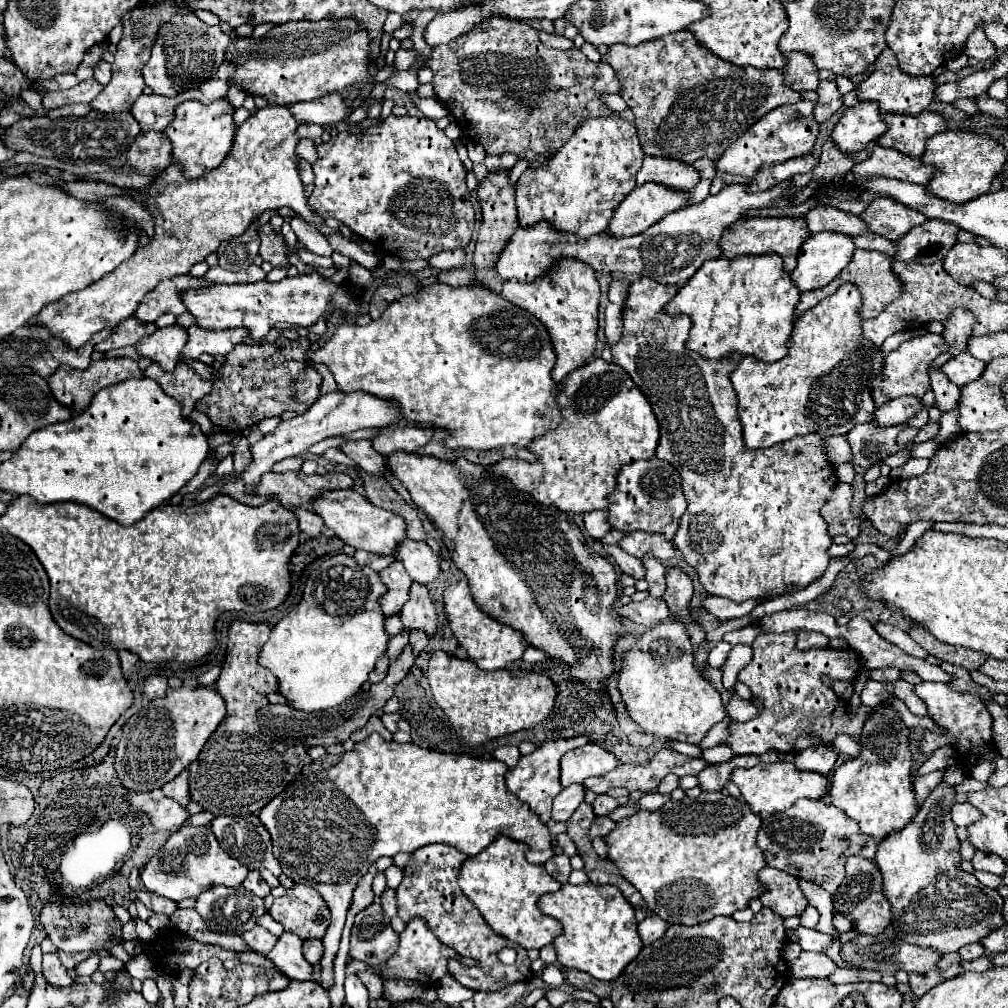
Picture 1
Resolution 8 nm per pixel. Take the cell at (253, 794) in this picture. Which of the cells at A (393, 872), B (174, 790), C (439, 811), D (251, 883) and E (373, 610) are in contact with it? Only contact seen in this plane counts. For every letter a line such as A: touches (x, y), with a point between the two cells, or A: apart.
A: apart
B: touches (188, 783)
C: touches (284, 787)
D: apart
E: touches (262, 665)

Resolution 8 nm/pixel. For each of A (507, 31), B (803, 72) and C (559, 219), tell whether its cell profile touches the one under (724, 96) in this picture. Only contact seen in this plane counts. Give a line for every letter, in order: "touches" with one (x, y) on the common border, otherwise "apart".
A: touches (615, 73)
B: touches (784, 83)
C: touches (638, 139)

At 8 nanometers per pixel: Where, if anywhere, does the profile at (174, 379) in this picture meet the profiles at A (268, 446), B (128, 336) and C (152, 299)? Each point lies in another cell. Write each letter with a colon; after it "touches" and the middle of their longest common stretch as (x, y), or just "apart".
A: apart
B: apart
C: apart

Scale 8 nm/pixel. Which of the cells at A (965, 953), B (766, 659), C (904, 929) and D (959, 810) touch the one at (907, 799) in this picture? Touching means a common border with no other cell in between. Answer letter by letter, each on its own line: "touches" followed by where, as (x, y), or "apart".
A: apart
B: touches (864, 725)
C: touches (902, 829)
D: apart

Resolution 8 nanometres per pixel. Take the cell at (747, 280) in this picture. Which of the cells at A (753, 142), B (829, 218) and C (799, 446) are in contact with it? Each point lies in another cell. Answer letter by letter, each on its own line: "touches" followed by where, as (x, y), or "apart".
A: apart
B: apart
C: touches (689, 332)

